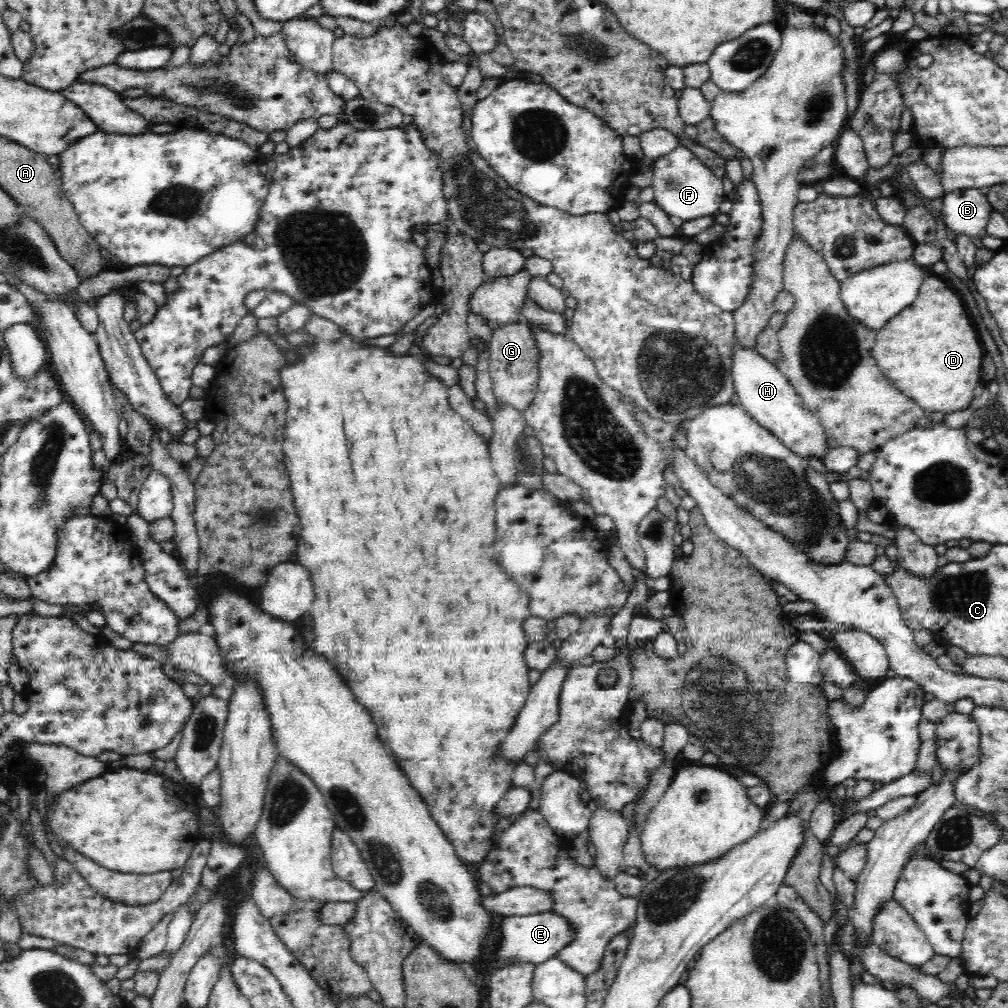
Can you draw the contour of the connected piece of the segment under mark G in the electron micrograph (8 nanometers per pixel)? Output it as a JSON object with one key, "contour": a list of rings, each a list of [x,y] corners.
{"contour":[[[508,322],[508,326],[494,330],[490,340],[489,374],[492,378],[492,389],[494,389],[494,397],[496,397],[498,407],[508,405],[523,414],[532,404],[539,382],[540,360],[541,354],[537,350],[536,339],[533,338],[526,322]]]}

